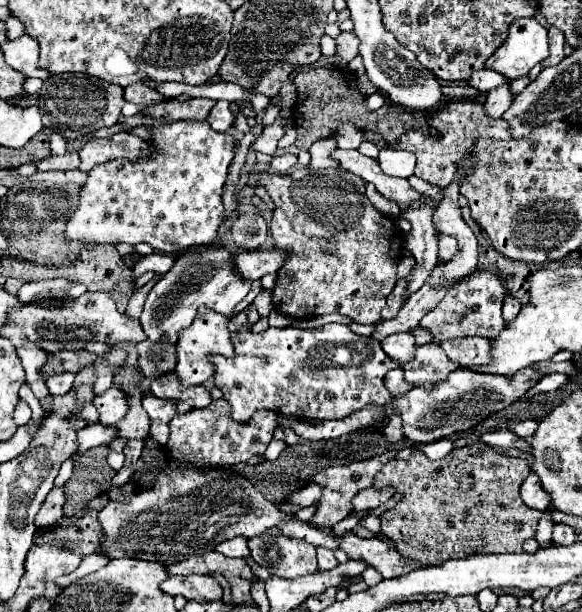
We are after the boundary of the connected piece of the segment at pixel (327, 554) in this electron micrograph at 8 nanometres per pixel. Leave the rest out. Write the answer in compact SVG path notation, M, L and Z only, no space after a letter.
M317 547L317 561L319 561L321 571L327 571L327 569L333 569L333 567L339 565L339 561L333 555L333 551L325 549L325 547Z

